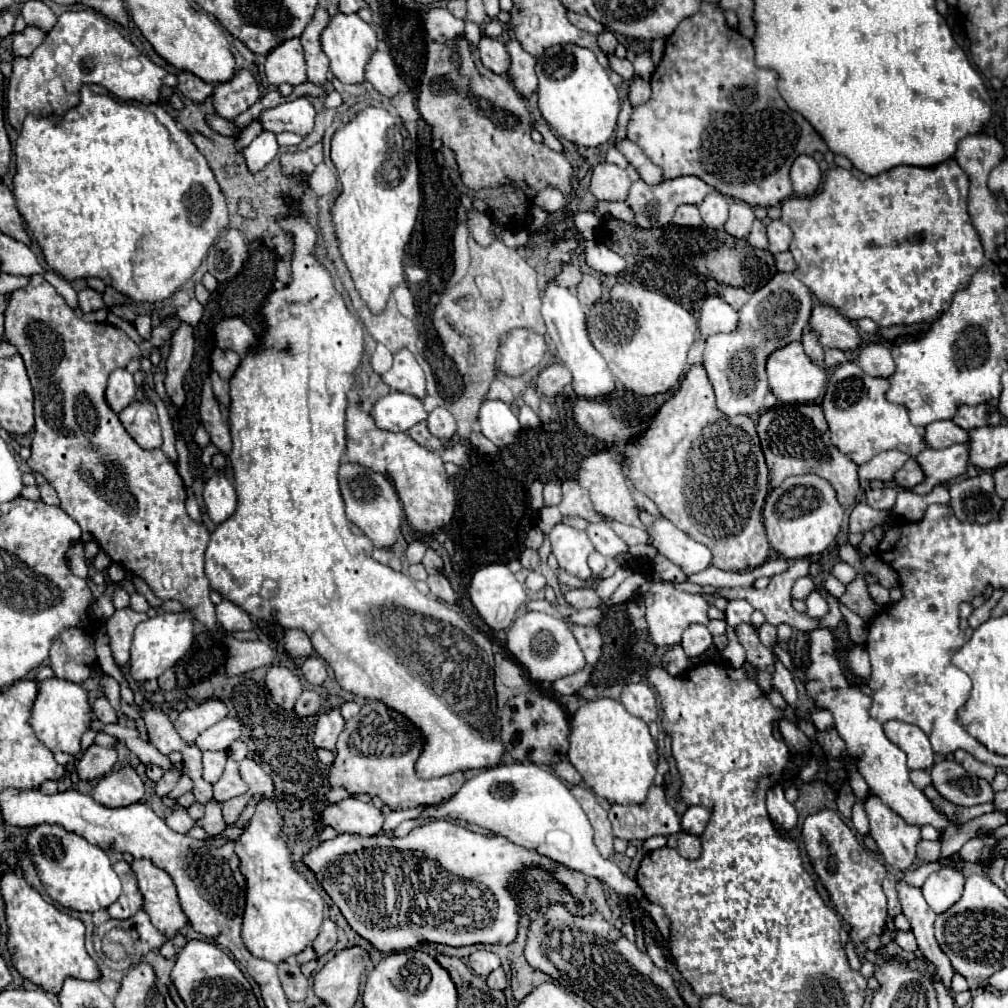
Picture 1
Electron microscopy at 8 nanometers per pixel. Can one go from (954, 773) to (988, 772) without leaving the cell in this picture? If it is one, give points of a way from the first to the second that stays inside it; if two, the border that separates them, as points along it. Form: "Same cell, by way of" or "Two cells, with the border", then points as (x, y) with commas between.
Two cells, with the border (952, 758), (961, 764), (970, 775), (978, 776), (991, 783)

